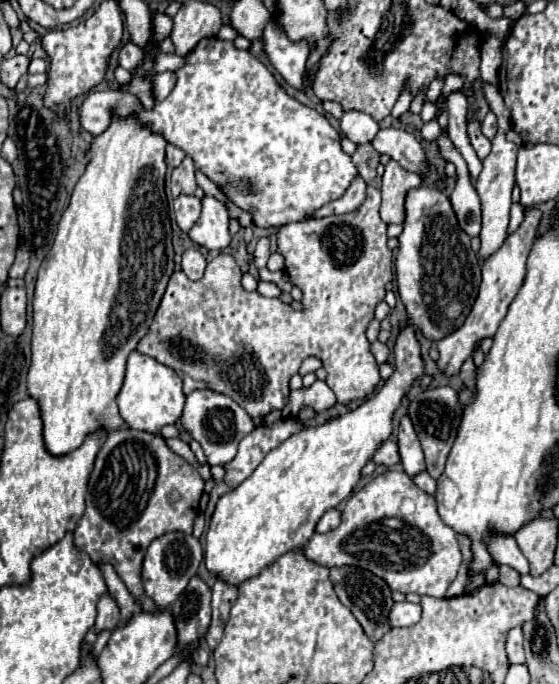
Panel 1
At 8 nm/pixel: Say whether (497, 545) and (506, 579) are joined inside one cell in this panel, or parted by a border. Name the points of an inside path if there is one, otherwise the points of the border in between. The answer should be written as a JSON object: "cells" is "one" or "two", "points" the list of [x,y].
{"cells":"two","points":[[499,567],[501,565],[511,566],[512,568],[514,568],[515,571],[518,571],[521,575]]}

